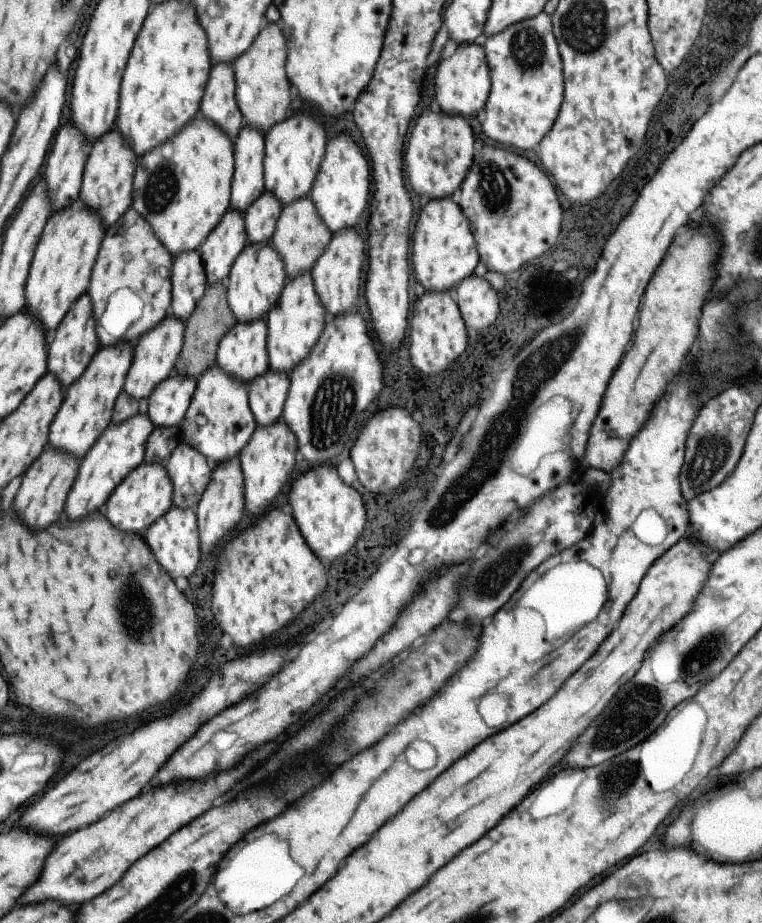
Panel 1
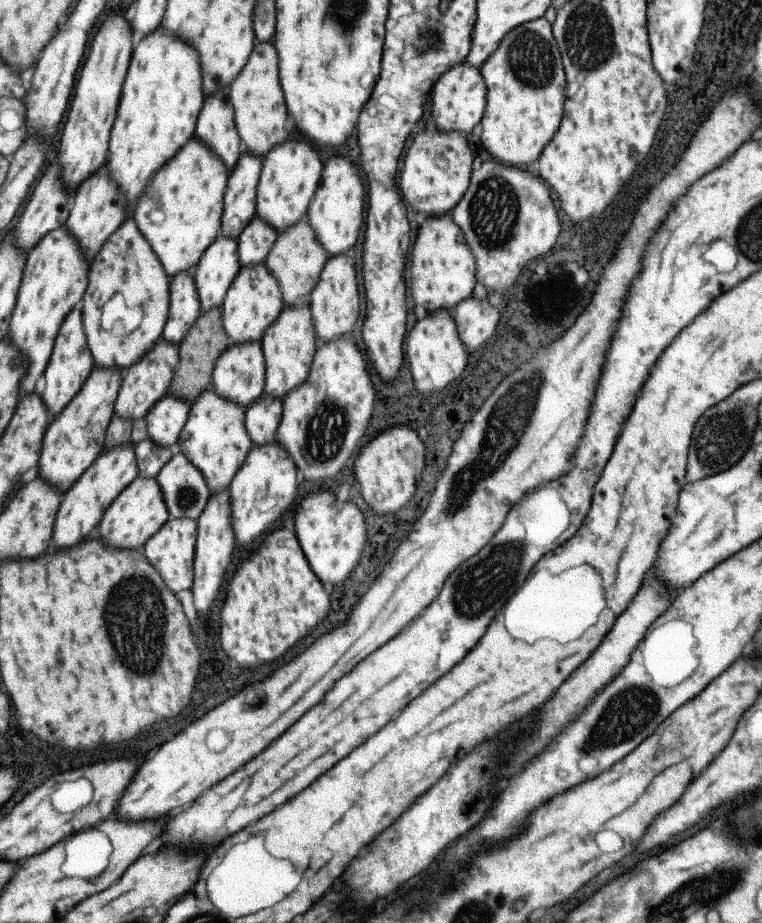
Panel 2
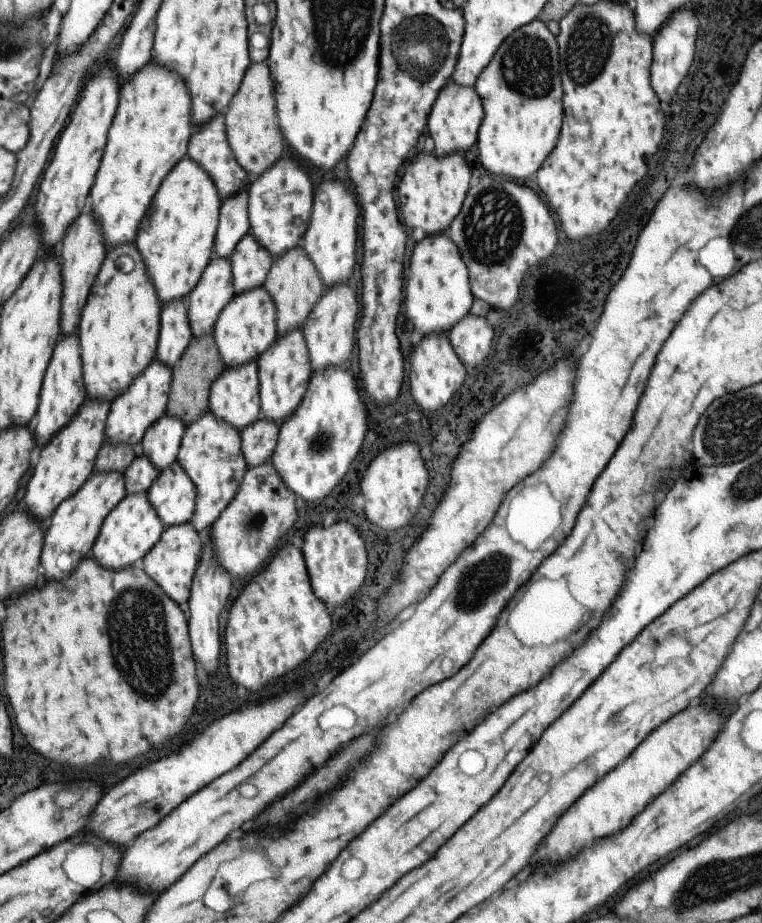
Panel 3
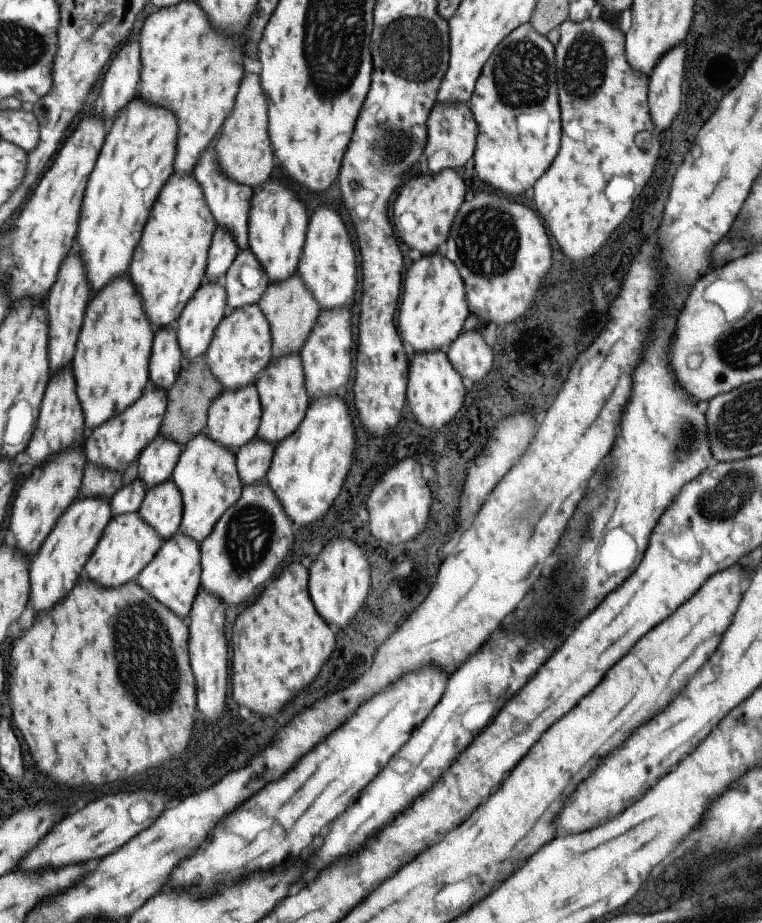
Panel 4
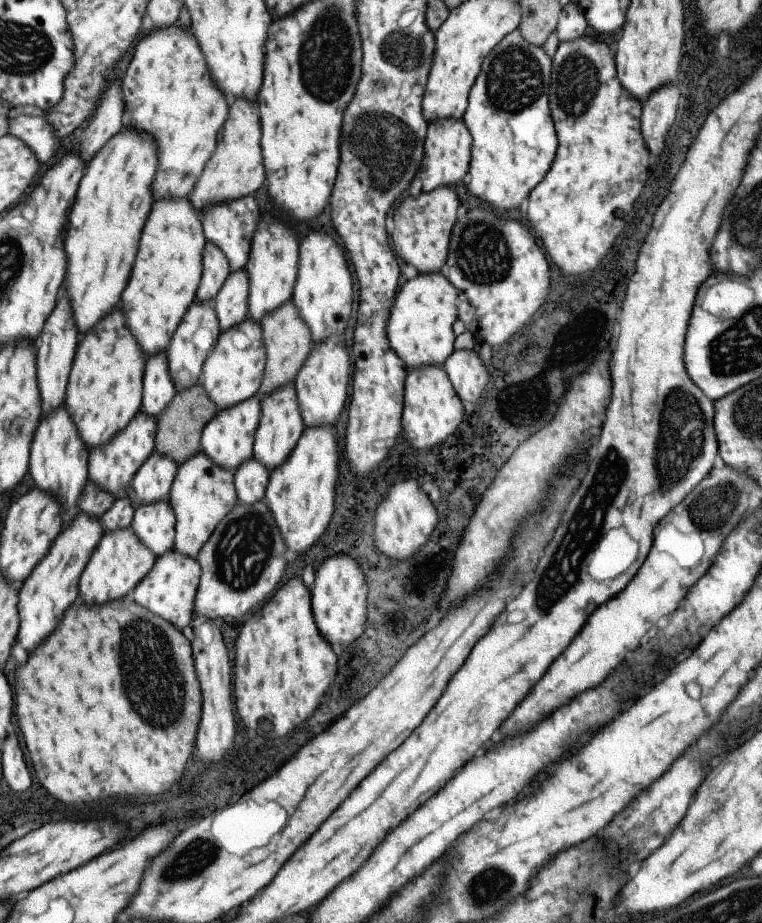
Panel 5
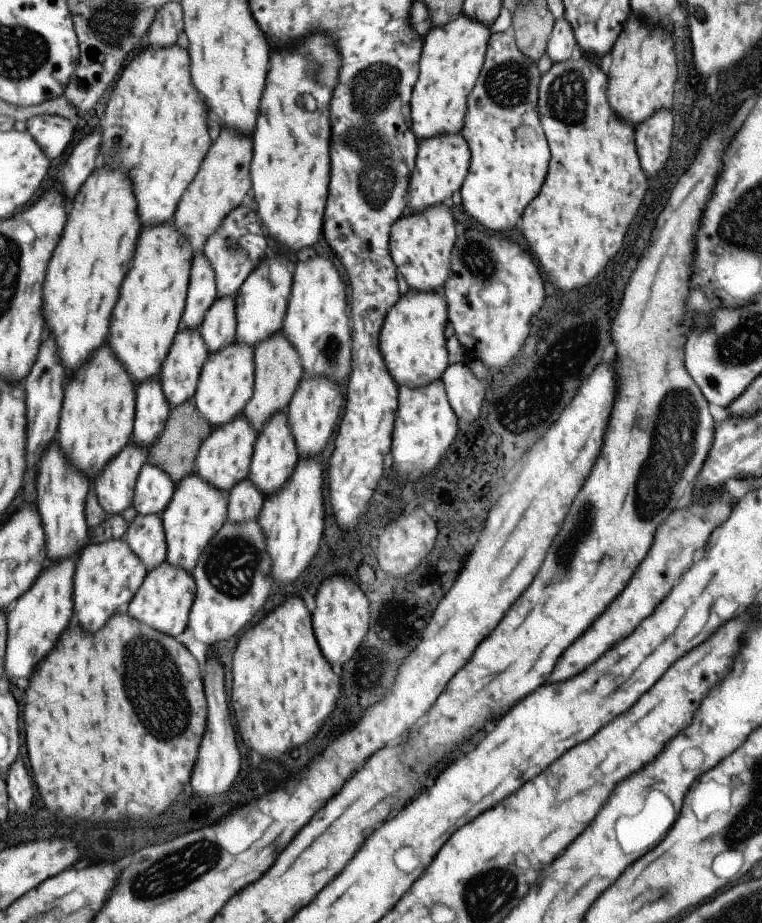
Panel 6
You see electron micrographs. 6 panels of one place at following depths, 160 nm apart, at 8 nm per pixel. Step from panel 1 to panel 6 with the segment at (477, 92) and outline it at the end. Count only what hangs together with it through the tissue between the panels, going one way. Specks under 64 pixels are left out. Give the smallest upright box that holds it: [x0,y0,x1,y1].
[407,134,470,211]

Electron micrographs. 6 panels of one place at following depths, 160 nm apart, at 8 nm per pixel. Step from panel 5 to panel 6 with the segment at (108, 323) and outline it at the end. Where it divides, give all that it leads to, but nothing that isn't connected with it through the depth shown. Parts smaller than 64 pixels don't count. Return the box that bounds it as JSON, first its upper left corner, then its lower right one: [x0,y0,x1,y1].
[57,344,135,483]

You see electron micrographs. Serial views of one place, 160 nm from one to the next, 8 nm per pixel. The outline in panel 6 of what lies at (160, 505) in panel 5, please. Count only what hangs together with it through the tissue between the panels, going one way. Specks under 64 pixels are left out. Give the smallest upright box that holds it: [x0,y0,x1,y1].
[124,515,165,570]

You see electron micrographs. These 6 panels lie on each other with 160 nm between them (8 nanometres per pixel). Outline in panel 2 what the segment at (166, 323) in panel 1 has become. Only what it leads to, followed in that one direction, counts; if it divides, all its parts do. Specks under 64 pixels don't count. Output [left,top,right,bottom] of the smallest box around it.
[114,337,178,419]

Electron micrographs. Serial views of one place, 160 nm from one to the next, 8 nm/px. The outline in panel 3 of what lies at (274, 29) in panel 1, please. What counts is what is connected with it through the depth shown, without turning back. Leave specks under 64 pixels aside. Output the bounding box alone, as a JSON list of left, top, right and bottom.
[224,62,283,179]

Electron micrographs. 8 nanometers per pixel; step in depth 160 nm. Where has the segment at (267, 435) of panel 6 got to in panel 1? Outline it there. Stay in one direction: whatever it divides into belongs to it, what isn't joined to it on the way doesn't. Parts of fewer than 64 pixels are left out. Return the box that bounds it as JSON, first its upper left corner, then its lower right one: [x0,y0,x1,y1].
[263,271,328,375]

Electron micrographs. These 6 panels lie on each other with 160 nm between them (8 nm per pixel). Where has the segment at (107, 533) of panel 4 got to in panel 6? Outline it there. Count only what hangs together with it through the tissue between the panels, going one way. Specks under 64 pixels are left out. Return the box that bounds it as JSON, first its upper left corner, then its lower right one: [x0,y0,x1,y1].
[72,538,146,632]

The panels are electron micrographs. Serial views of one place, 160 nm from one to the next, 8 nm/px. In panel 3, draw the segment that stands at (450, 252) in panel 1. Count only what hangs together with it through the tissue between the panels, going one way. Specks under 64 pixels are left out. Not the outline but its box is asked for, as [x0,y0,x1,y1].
[405,232,474,338]

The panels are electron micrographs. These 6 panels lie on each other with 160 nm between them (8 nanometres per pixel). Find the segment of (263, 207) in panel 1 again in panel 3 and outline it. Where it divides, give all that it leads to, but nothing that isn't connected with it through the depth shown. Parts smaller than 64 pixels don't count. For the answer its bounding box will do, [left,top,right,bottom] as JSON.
[228,232,272,294]

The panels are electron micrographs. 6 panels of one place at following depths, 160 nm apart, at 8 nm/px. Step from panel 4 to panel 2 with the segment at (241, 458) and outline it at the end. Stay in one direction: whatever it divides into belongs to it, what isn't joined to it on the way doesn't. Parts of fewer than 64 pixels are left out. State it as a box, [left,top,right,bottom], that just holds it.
[244,394,282,446]

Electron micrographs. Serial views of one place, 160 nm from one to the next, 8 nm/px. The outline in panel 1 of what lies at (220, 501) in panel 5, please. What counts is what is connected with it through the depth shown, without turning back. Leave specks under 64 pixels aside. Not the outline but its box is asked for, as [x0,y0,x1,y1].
[179,364,256,465]

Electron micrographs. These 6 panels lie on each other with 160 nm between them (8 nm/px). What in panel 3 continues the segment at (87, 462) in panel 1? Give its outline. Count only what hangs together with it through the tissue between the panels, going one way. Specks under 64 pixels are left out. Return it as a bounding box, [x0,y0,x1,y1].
[41,471,125,580]

